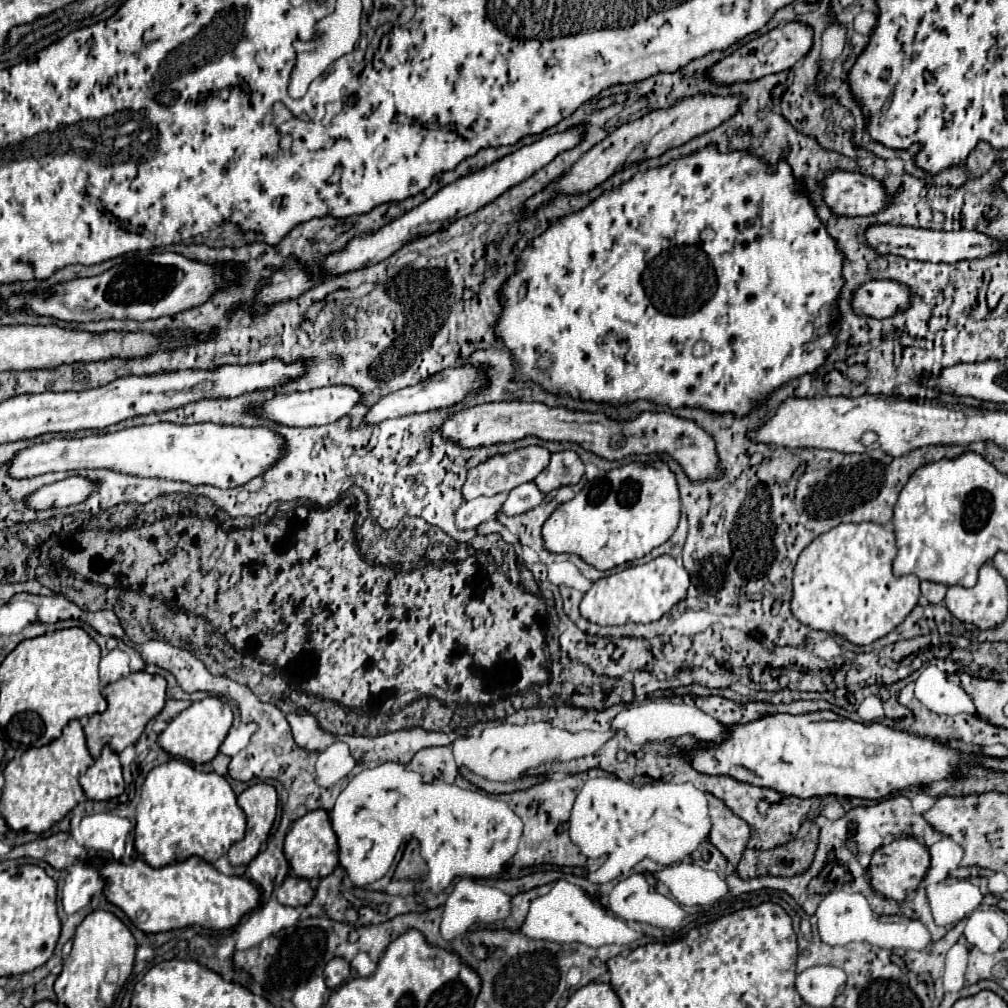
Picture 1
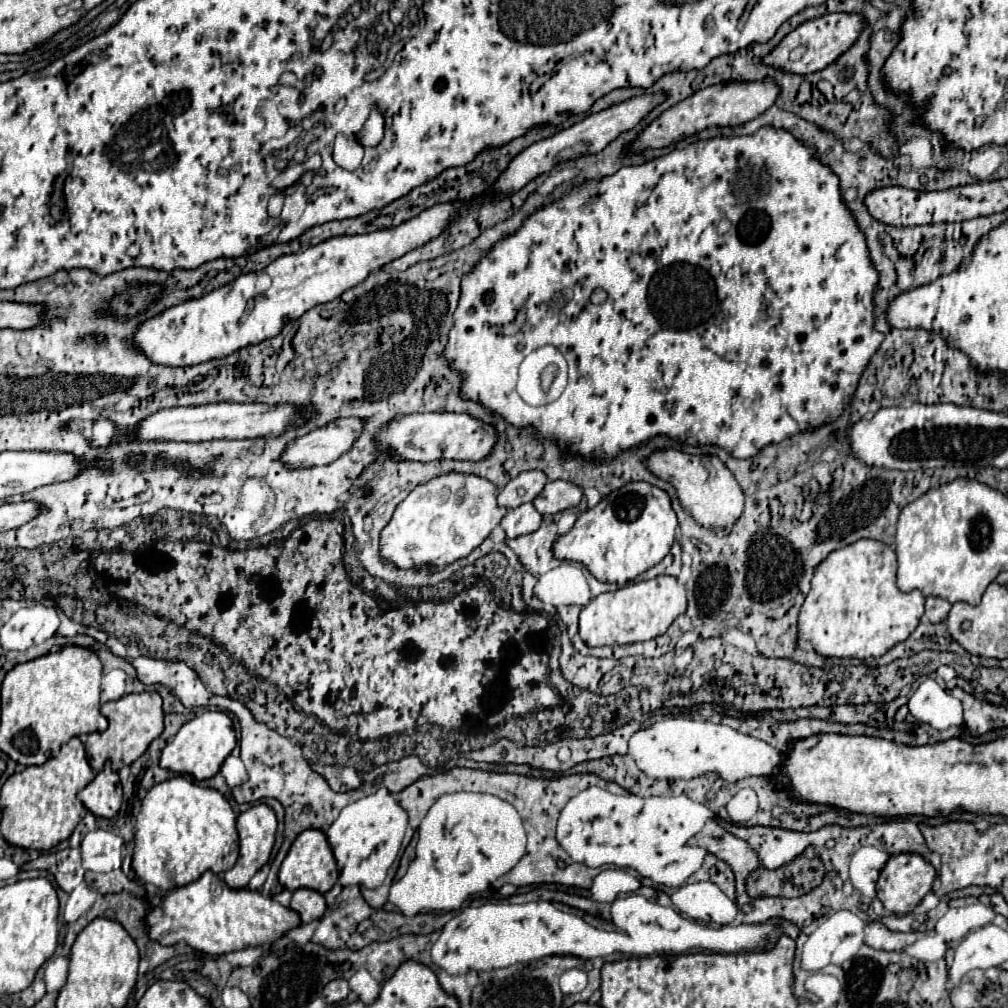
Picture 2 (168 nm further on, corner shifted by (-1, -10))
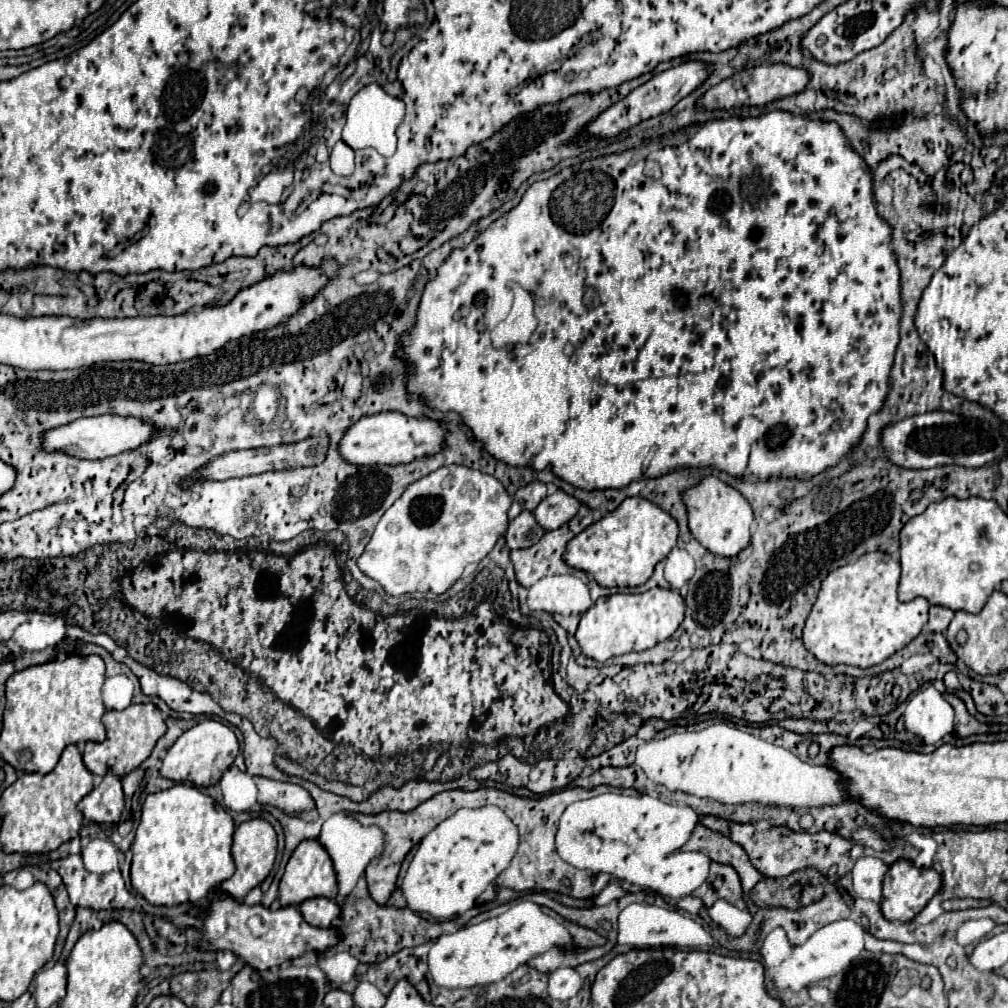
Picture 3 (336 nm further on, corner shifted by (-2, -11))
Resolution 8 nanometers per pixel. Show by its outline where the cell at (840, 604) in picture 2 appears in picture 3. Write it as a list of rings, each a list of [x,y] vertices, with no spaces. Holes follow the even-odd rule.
[[[870,552],[860,556],[858,560],[840,566],[832,574],[826,576],[822,582],[818,600],[806,620],[804,626],[804,646],[808,652],[814,654],[814,658],[822,664],[836,666],[858,666],[858,668],[872,668],[880,662],[884,662],[894,652],[908,646],[922,630],[922,626],[928,620],[928,608],[930,602],[926,598],[914,598],[912,602],[900,602],[898,600],[898,580],[900,580],[900,564],[894,556],[886,552]]]

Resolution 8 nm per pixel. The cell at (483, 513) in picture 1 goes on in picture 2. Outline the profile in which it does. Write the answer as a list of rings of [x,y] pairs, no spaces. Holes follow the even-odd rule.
[[[441,475],[413,489],[395,509],[381,535],[381,555],[401,569],[433,563],[437,569],[467,557],[479,547],[507,509],[495,503],[495,487],[475,475]]]

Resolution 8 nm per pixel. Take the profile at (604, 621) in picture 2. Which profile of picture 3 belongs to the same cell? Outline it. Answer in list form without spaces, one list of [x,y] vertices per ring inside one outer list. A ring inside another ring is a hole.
[[[652,588],[644,594],[612,594],[598,598],[580,618],[576,640],[584,656],[606,662],[612,656],[642,652],[670,638],[684,620],[684,598],[672,588]]]

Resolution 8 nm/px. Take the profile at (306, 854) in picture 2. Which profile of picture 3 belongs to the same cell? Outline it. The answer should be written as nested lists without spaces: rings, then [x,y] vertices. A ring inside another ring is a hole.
[[[318,840],[300,842],[300,846],[296,848],[296,852],[292,854],[292,858],[286,864],[286,872],[280,882],[280,898],[278,898],[280,906],[298,906],[304,900],[318,898],[318,896],[334,900],[336,894],[338,894],[336,872],[334,872],[334,866],[332,866],[328,852],[320,846]]]

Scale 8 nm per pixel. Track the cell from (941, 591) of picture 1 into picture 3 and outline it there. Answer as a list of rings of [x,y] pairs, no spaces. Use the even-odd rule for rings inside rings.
[[[932,606],[930,608],[930,618],[928,618],[928,628],[932,632],[944,632],[952,620],[954,612],[944,606]]]

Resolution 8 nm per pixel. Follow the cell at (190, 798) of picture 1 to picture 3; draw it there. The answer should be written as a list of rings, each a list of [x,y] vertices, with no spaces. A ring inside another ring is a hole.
[[[176,784],[164,792],[146,796],[142,806],[140,824],[132,842],[132,886],[154,906],[178,906],[186,902],[204,900],[212,888],[220,886],[234,874],[234,860],[230,856],[234,834],[234,820],[230,814],[214,802],[214,798],[202,794],[190,784]]]

